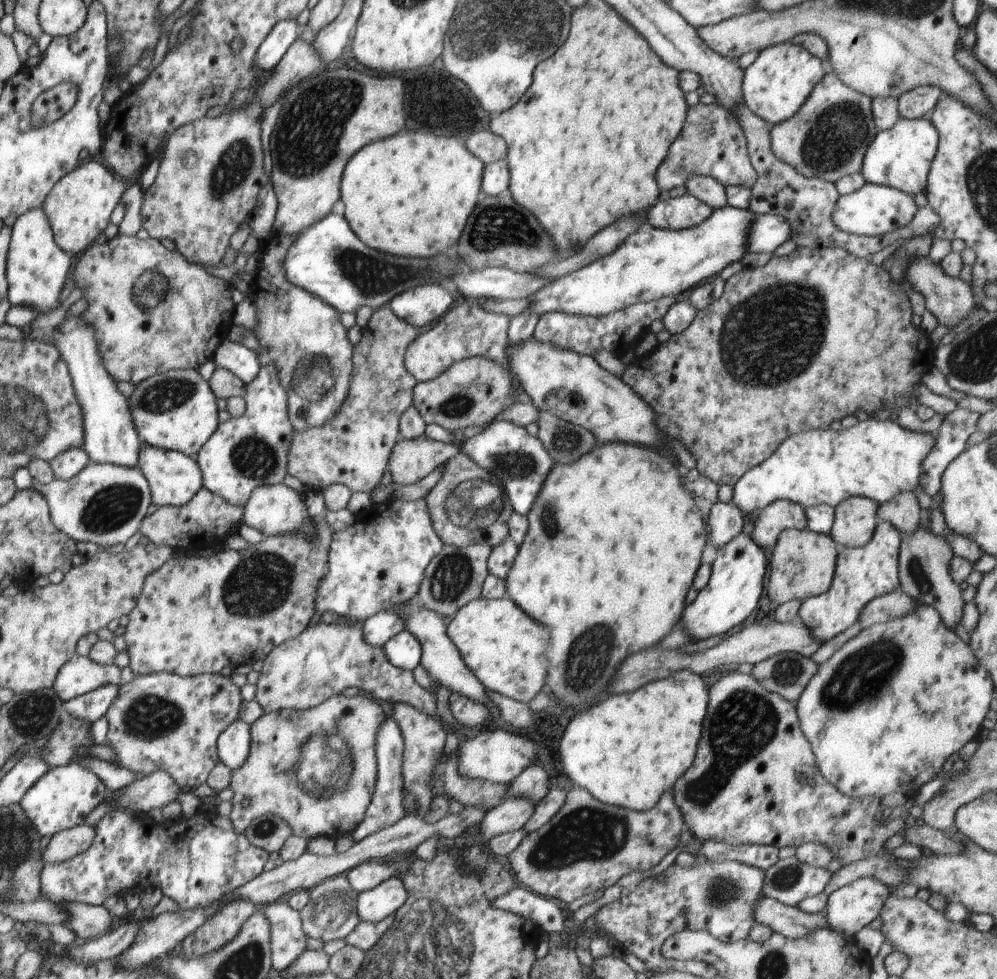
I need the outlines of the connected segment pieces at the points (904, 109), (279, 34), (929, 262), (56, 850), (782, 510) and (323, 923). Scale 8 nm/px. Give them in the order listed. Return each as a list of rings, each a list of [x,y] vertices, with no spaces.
[[[920,86],[901,94],[898,98],[899,113],[902,118],[922,119],[936,108],[941,88],[936,86]]]
[[[288,18],[288,20],[274,24],[274,28],[266,36],[266,40],[260,44],[255,56],[256,66],[262,68],[264,73],[271,71],[288,52],[288,48],[296,42],[296,38],[303,29],[299,24],[300,21],[300,19]]]
[[[930,256],[916,258],[910,262],[910,266],[906,268],[906,283],[912,291],[920,292],[924,296],[927,309],[934,314],[939,324],[946,328],[956,326],[962,318],[966,318],[971,313],[976,304],[970,285],[962,281],[959,276],[950,278],[948,274],[944,274],[941,264],[934,262]]]
[[[81,824],[52,836],[43,852],[44,864],[62,864],[86,852],[96,838],[96,828]]]
[[[775,500],[753,519],[752,540],[763,548],[774,548],[780,532],[807,528],[805,508],[791,500]]]
[[[347,874],[329,878],[317,884],[312,890],[309,903],[301,910],[301,920],[304,932],[316,940],[342,940],[358,926],[358,895],[348,882]]]

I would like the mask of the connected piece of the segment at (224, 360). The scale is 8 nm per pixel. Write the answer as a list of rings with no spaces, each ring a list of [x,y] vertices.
[[[224,340],[218,346],[213,362],[216,367],[235,374],[245,385],[258,376],[260,367],[259,355],[255,351],[230,340]]]

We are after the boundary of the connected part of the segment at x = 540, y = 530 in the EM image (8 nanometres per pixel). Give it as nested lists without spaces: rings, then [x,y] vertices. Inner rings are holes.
[[[606,444],[602,448],[594,448],[590,454],[582,455],[572,464],[556,464],[552,466],[550,474],[546,476],[542,490],[534,506],[530,508],[528,518],[528,532],[519,546],[514,564],[506,580],[507,594],[530,618],[540,622],[550,630],[550,650],[546,654],[548,660],[548,674],[544,678],[545,686],[550,686],[550,694],[560,706],[564,708],[582,708],[590,706],[598,700],[598,696],[606,691],[616,668],[630,656],[640,650],[646,650],[658,645],[665,636],[672,632],[678,624],[686,604],[686,595],[693,586],[698,568],[700,568],[704,546],[708,541],[705,511],[695,499],[688,483],[684,479],[683,469],[662,451],[654,448],[640,448],[632,444]]]

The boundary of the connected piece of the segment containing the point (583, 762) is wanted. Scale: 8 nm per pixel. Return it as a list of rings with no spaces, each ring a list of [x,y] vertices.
[[[678,670],[666,678],[654,680],[630,694],[610,696],[590,706],[569,722],[560,742],[561,765],[575,786],[585,788],[596,800],[633,811],[654,808],[660,796],[672,790],[675,782],[692,766],[700,730],[704,722],[709,690],[703,677],[690,670]]]

